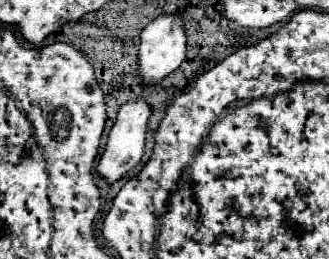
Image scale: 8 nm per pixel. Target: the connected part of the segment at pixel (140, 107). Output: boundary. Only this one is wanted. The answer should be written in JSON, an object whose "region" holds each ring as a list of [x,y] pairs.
{"region":[[[133,99],[121,105],[119,113],[117,113],[117,121],[109,133],[107,139],[107,147],[99,159],[97,165],[97,173],[101,177],[105,177],[107,181],[117,181],[121,177],[125,177],[131,169],[135,169],[143,157],[143,147],[145,147],[145,133],[147,133],[147,121],[151,117],[151,107],[147,105],[145,99]]]}

